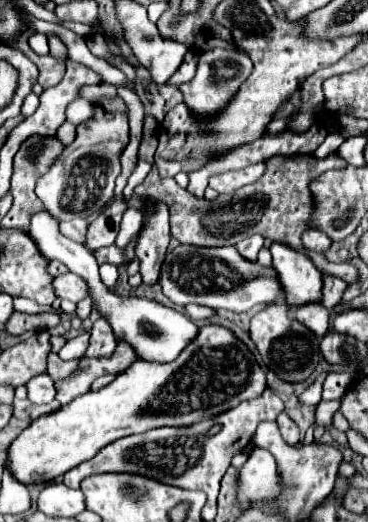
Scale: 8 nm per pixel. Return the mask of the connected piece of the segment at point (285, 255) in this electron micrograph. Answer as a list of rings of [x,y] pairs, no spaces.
[[[272,241],[270,251],[274,257],[272,265],[286,289],[286,303],[294,307],[306,301],[320,301],[322,275],[312,259],[280,241]]]

